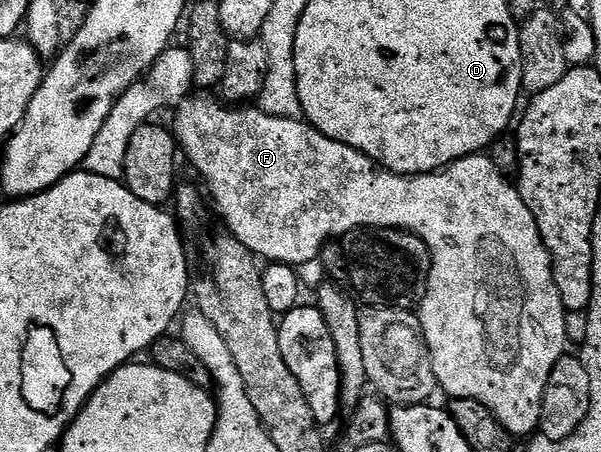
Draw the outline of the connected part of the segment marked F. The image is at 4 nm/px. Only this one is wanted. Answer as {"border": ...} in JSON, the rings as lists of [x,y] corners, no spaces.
{"border":[[[198,92],[198,93],[195,93],[195,94],[194,94],[194,95],[193,95],[193,96],[191,96],[191,97],[189,97],[189,98],[186,98],[186,99],[185,99],[185,100],[183,100],[183,101],[182,101],[182,102],[181,102],[181,104],[180,104],[180,105],[178,105],[178,106],[177,106],[177,108],[176,108],[176,109],[175,109],[175,110],[174,110],[174,111],[173,111],[173,114],[174,114],[174,126],[173,126],[173,125],[172,125],[172,133],[173,133],[173,135],[174,135],[174,137],[175,137],[175,139],[176,139],[176,141],[177,141],[177,143],[178,143],[178,145],[179,145],[179,147],[180,147],[180,150],[181,150],[181,153],[182,153],[182,154],[183,154],[183,155],[184,155],[184,158],[185,158],[185,161],[186,161],[186,158],[187,158],[187,160],[188,160],[188,161],[190,161],[190,162],[191,162],[191,164],[192,164],[192,165],[194,165],[194,166],[195,166],[195,168],[196,168],[196,169],[198,169],[198,174],[199,174],[199,176],[200,176],[200,177],[202,177],[202,178],[203,178],[203,180],[204,180],[204,181],[206,181],[206,186],[207,186],[207,187],[206,187],[206,186],[205,186],[205,189],[206,189],[206,190],[207,190],[207,191],[208,191],[208,194],[209,194],[209,190],[208,190],[208,189],[210,189],[210,194],[211,194],[211,195],[210,195],[210,194],[209,194],[209,197],[210,197],[210,198],[211,198],[211,199],[212,199],[212,202],[213,202],[213,198],[212,198],[212,197],[214,197],[214,202],[215,202],[215,204],[216,204],[216,205],[218,205],[218,210],[219,210],[219,212],[220,212],[220,213],[222,213],[222,218],[223,218],[223,220],[224,220],[224,221],[226,221],[226,226],[225,226],[225,229],[226,229],[226,230],[227,230],[227,231],[229,231],[229,233],[231,233],[231,234],[233,234],[233,236],[234,236],[234,238],[235,238],[235,239],[236,239],[236,240],[240,240],[240,244],[244,244],[244,248],[248,248],[248,249],[249,249],[249,250],[251,250],[251,252],[252,252],[252,253],[253,253],[253,254],[254,254],[254,255],[255,255],[255,256],[257,256],[257,257],[258,257],[258,258],[259,258],[259,259],[262,259],[262,260],[265,260],[265,258],[267,258],[267,259],[266,259],[266,260],[265,260],[265,261],[266,261],[266,262],[267,262],[267,263],[270,263],[270,264],[277,264],[277,265],[280,265],[280,266],[293,266],[293,267],[295,267],[295,268],[297,268],[297,267],[299,267],[299,266],[303,266],[303,264],[305,264],[305,262],[313,262],[313,261],[315,261],[315,259],[317,259],[317,256],[318,256],[318,254],[319,254],[319,253],[320,253],[320,252],[321,252],[321,250],[322,250],[322,246],[323,246],[323,245],[325,245],[325,243],[326,243],[326,242],[329,242],[329,241],[331,241],[331,240],[338,240],[338,239],[341,239],[341,237],[342,237],[342,235],[344,235],[344,234],[346,234],[346,233],[347,233],[347,232],[348,232],[348,231],[350,231],[350,230],[361,230],[361,229],[363,229],[363,228],[381,228],[381,229],[383,229],[383,230],[404,230],[404,231],[406,231],[406,233],[408,233],[408,234],[415,234],[415,235],[416,235],[416,237],[418,237],[418,238],[419,238],[419,239],[420,239],[420,240],[424,240],[424,244],[428,244],[428,252],[429,252],[429,253],[430,253],[430,279],[429,279],[429,280],[428,280],[428,284],[427,284],[427,285],[426,285],[426,294],[425,294],[425,296],[423,296],[423,297],[422,297],[422,301],[421,301],[421,303],[420,303],[420,309],[419,309],[419,310],[418,310],[418,311],[417,311],[417,316],[418,316],[418,323],[419,323],[419,324],[420,324],[420,325],[421,325],[421,326],[422,326],[422,335],[423,335],[423,336],[424,336],[424,340],[425,340],[425,341],[426,341],[426,343],[427,343],[427,344],[428,344],[428,348],[429,348],[429,349],[430,349],[430,359],[431,359],[431,360],[432,360],[432,368],[433,368],[433,369],[434,369],[434,375],[435,375],[435,376],[436,376],[436,380],[437,380],[437,381],[438,381],[438,386],[439,386],[439,387],[440,387],[440,390],[441,390],[441,393],[442,393],[442,390],[443,390],[443,392],[444,392],[444,393],[446,393],[446,394],[450,394],[450,395],[449,395],[449,397],[450,397],[450,398],[451,398],[451,399],[456,399],[456,398],[467,398],[467,399],[468,399],[468,400],[476,400],[476,401],[477,401],[477,402],[479,402],[479,403],[480,403],[480,404],[484,404],[484,408],[488,408],[488,412],[492,412],[492,416],[496,416],[496,420],[500,420],[500,424],[504,424],[504,428],[508,428],[508,432],[512,432],[512,433],[513,433],[513,434],[517,434],[517,435],[519,435],[519,436],[525,436],[525,434],[530,434],[530,433],[531,433],[531,434],[530,434],[530,435],[533,435],[533,434],[534,434],[534,433],[535,433],[535,431],[537,431],[537,430],[538,430],[538,425],[539,425],[539,424],[540,424],[540,416],[541,416],[541,415],[542,415],[542,401],[543,401],[543,400],[544,400],[544,388],[548,388],[548,376],[552,376],[552,368],[556,368],[556,364],[557,364],[557,363],[558,363],[558,362],[559,362],[559,361],[560,361],[560,360],[561,360],[561,358],[562,358],[562,357],[563,357],[563,356],[564,356],[564,355],[565,355],[565,354],[566,354],[566,353],[567,353],[567,350],[568,350],[568,343],[567,343],[567,340],[566,340],[566,338],[565,338],[565,316],[566,316],[566,314],[567,314],[567,311],[566,311],[566,309],[565,309],[565,308],[564,308],[564,304],[563,304],[563,303],[562,303],[562,301],[561,301],[561,300],[560,300],[560,288],[556,288],[556,284],[555,284],[555,283],[554,283],[554,262],[553,262],[553,261],[552,261],[552,260],[551,260],[551,258],[550,258],[550,253],[549,253],[549,252],[548,252],[548,248],[547,248],[547,247],[546,247],[546,245],[545,245],[545,244],[544,244],[544,240],[543,240],[543,239],[542,239],[542,237],[541,237],[541,236],[540,236],[540,228],[536,228],[536,220],[535,220],[535,219],[534,219],[534,217],[533,217],[533,216],[532,216],[532,212],[531,212],[531,211],[530,211],[530,209],[529,209],[529,208],[528,208],[528,204],[524,204],[524,200],[523,200],[523,199],[522,199],[522,197],[521,197],[521,196],[520,196],[520,192],[519,192],[519,191],[518,191],[518,187],[517,187],[517,185],[515,185],[515,183],[514,183],[514,182],[513,182],[513,181],[511,181],[511,179],[508,179],[508,178],[505,178],[505,177],[504,177],[504,175],[502,175],[502,173],[501,173],[501,172],[500,172],[500,171],[499,171],[499,170],[498,170],[498,169],[497,169],[497,168],[496,168],[496,164],[492,164],[492,160],[491,160],[491,159],[490,159],[490,158],[489,158],[489,156],[487,156],[487,155],[486,155],[486,154],[485,154],[485,153],[480,153],[480,154],[470,154],[470,155],[469,155],[469,156],[468,156],[468,157],[466,157],[466,158],[461,158],[461,159],[460,159],[460,160],[456,160],[456,161],[455,161],[455,162],[453,162],[453,164],[452,164],[452,165],[450,165],[450,166],[443,166],[443,167],[442,167],[442,169],[441,169],[441,170],[436,170],[436,171],[434,171],[434,173],[432,173],[432,174],[412,174],[412,175],[409,175],[409,174],[394,174],[394,173],[392,173],[392,172],[391,172],[391,170],[384,170],[384,169],[382,169],[382,167],[381,167],[381,166],[379,166],[379,165],[378,165],[378,163],[377,163],[377,162],[374,162],[374,161],[373,161],[373,160],[372,160],[372,159],[370,159],[370,158],[369,158],[369,157],[368,157],[368,156],[364,156],[364,155],[363,155],[363,154],[362,154],[362,153],[361,153],[361,152],[360,152],[360,151],[358,151],[358,150],[357,150],[357,149],[356,149],[356,148],[352,148],[352,147],[351,147],[351,146],[349,146],[349,145],[348,145],[348,144],[340,144],[340,143],[339,143],[339,142],[337,142],[337,141],[336,141],[336,140],[332,140],[332,139],[331,139],[331,138],[329,138],[329,137],[328,137],[328,136],[324,136],[324,135],[323,135],[323,134],[322,134],[322,133],[321,133],[321,132],[319,132],[319,131],[318,131],[318,129],[316,129],[316,128],[315,128],[315,126],[311,126],[311,125],[310,125],[310,123],[309,123],[309,122],[307,122],[307,121],[305,121],[305,120],[303,120],[303,119],[302,119],[302,118],[280,118],[280,117],[278,117],[278,116],[268,116],[268,115],[267,115],[267,114],[265,114],[265,113],[264,113],[264,111],[262,111],[262,110],[260,110],[260,109],[258,109],[258,107],[257,107],[257,105],[254,105],[254,104],[227,104],[227,103],[226,103],[226,102],[225,102],[225,101],[222,101],[222,100],[219,100],[219,99],[218,99],[218,98],[217,98],[217,97],[215,97],[215,98],[216,98],[216,99],[214,99],[214,98],[209,98],[209,96],[208,96],[208,95],[206,95],[206,94],[209,94],[209,93],[206,93],[206,92]]]}

